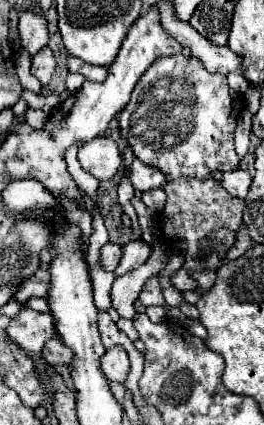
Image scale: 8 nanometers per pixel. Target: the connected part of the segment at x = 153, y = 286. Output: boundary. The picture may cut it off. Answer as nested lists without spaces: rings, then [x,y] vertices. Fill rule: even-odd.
[[[152,276],[152,278],[146,280],[146,284],[144,284],[142,292],[140,292],[140,302],[142,302],[144,306],[152,306],[152,304],[164,306],[164,296],[162,296],[162,292],[160,292],[158,276]]]

